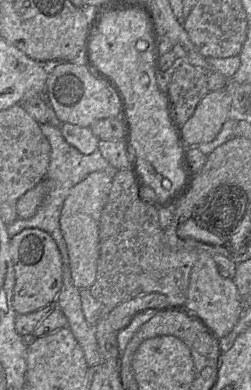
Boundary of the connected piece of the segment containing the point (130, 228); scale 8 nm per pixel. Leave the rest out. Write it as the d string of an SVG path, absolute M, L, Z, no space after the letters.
M131 168L117 170L117 172L113 176L112 186L110 189L107 202L100 216L100 222L99 222L99 247L100 248L99 248L99 259L98 259L98 265L97 265L97 274L96 274L95 282L89 288L91 295L100 303L102 303L106 309L112 309L124 301L127 301L129 299L132 299L134 297L137 297L146 293L152 293L152 292L164 294L167 297L169 306L184 307L184 304L187 299L190 273L197 260L198 252L187 251L187 250L173 251L165 245L164 237L163 237L164 230L161 228L159 223L158 210L159 208L157 203L155 203L153 200L145 198L142 195L140 178L135 171L133 171Z

